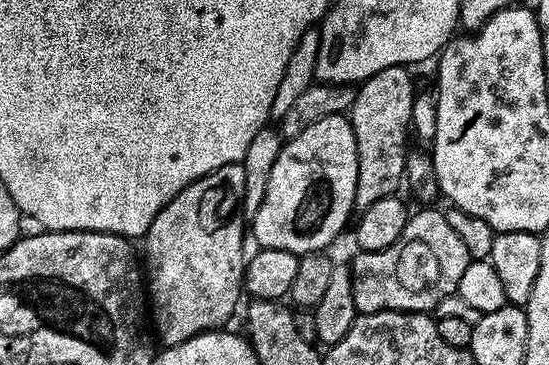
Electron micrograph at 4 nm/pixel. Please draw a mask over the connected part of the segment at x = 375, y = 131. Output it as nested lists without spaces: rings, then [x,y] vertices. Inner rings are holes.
[[[379,72],[369,75],[362,82],[360,96],[356,96],[356,104],[348,115],[352,124],[352,136],[356,140],[356,168],[346,201],[346,211],[338,221],[337,237],[353,239],[360,224],[360,216],[364,216],[372,204],[380,204],[380,200],[388,200],[399,193],[404,127],[408,122],[406,113],[409,115],[411,110],[410,86],[402,72]]]

